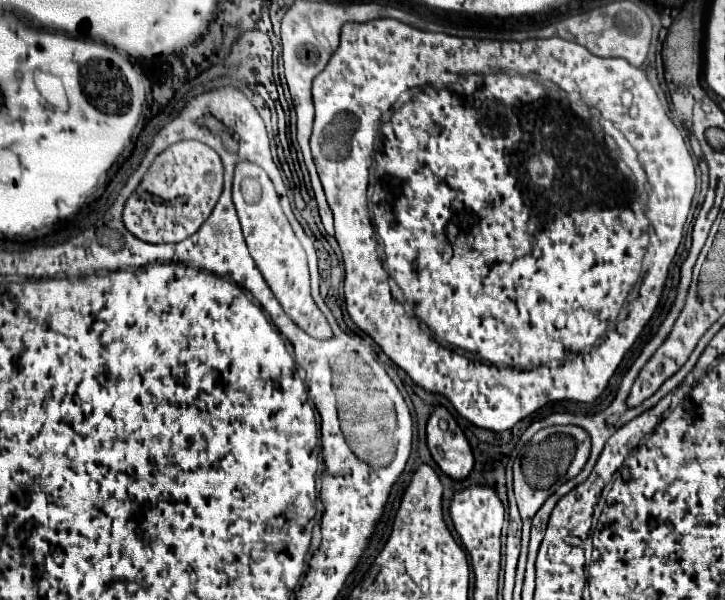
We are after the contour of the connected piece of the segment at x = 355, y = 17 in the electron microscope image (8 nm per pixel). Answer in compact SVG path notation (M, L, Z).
M293 1L287 7L287 13L281 21L281 47L283 47L283 67L285 67L285 81L295 105L297 113L297 137L311 137L311 127L313 127L313 101L311 101L311 81L317 73L321 73L333 55L333 51L339 45L339 31L343 23L347 21L371 21L379 17L395 17L407 25L413 25L423 31L443 31L447 33L449 27L441 29L441 25L419 19L411 13L405 13L401 9L385 7L385 5L375 5L375 3L365 3L365 5L335 5L335 3L325 3L325 1Z

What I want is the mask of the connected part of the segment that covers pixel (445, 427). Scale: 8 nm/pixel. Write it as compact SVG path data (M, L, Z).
M437 407L427 421L427 445L437 467L453 481L465 481L473 471L471 447L445 407Z

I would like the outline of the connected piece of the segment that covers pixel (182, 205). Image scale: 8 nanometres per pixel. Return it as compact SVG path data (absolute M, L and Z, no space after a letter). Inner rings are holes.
M179 141L161 151L151 163L135 189L139 193L133 191L123 207L123 225L129 233L145 243L179 243L197 232L211 215L221 189L223 165L219 155L199 141ZM141 191L147 195L143 195ZM177 197L181 201L175 201Z

